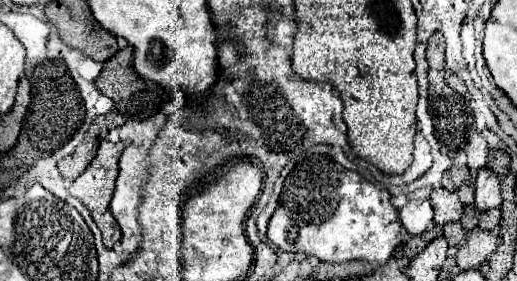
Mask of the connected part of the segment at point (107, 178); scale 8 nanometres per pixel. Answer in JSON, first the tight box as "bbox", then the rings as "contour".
{"bbox":[68,140,126,248],"contour":[[[102,140],[100,142],[100,148],[98,148],[98,154],[96,158],[90,162],[90,166],[70,184],[68,192],[72,196],[76,196],[78,200],[82,200],[82,204],[90,210],[94,222],[98,224],[98,228],[102,230],[102,238],[104,238],[104,246],[106,248],[112,248],[116,242],[120,242],[122,238],[122,232],[118,228],[118,222],[114,220],[112,212],[110,212],[110,200],[112,200],[112,192],[114,192],[114,180],[118,176],[118,158],[122,154],[122,150],[126,148],[124,142],[118,142],[118,144],[112,144],[110,140]]]}

